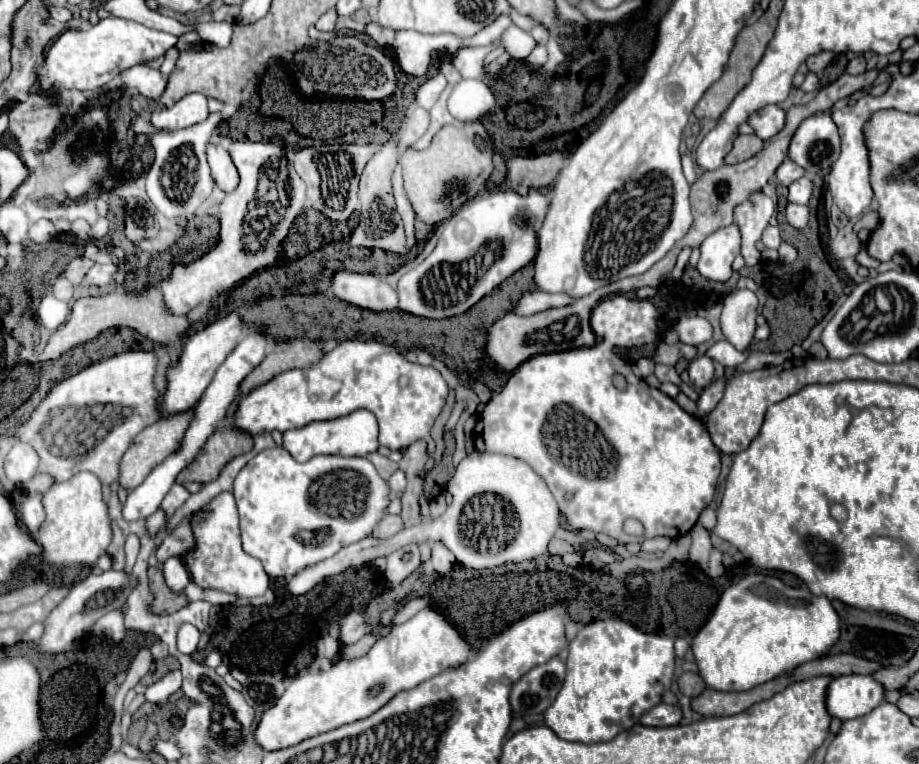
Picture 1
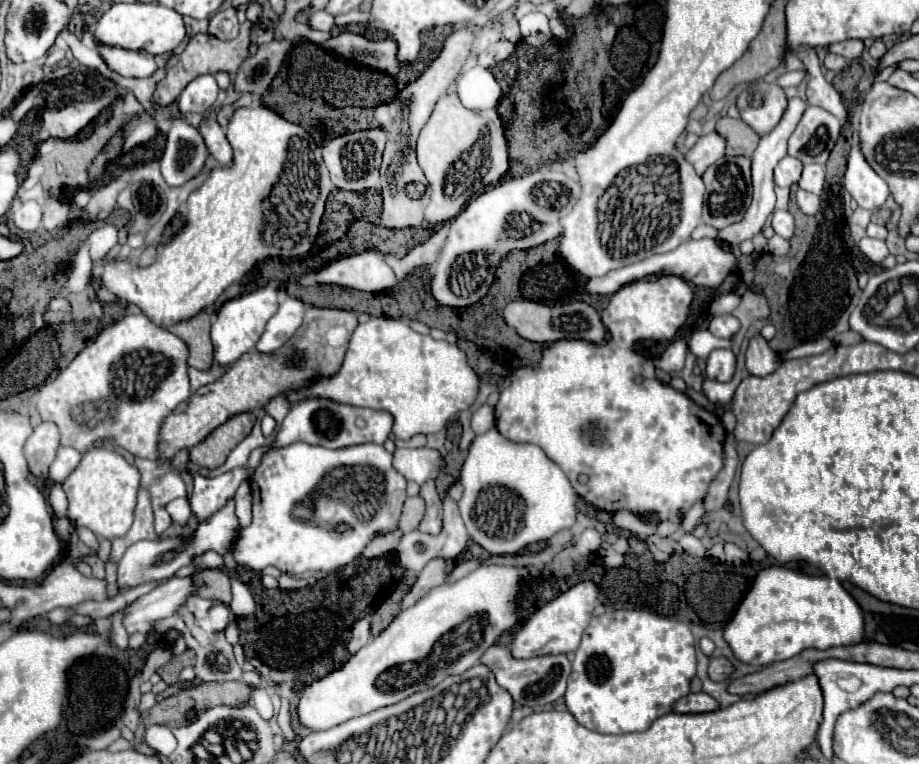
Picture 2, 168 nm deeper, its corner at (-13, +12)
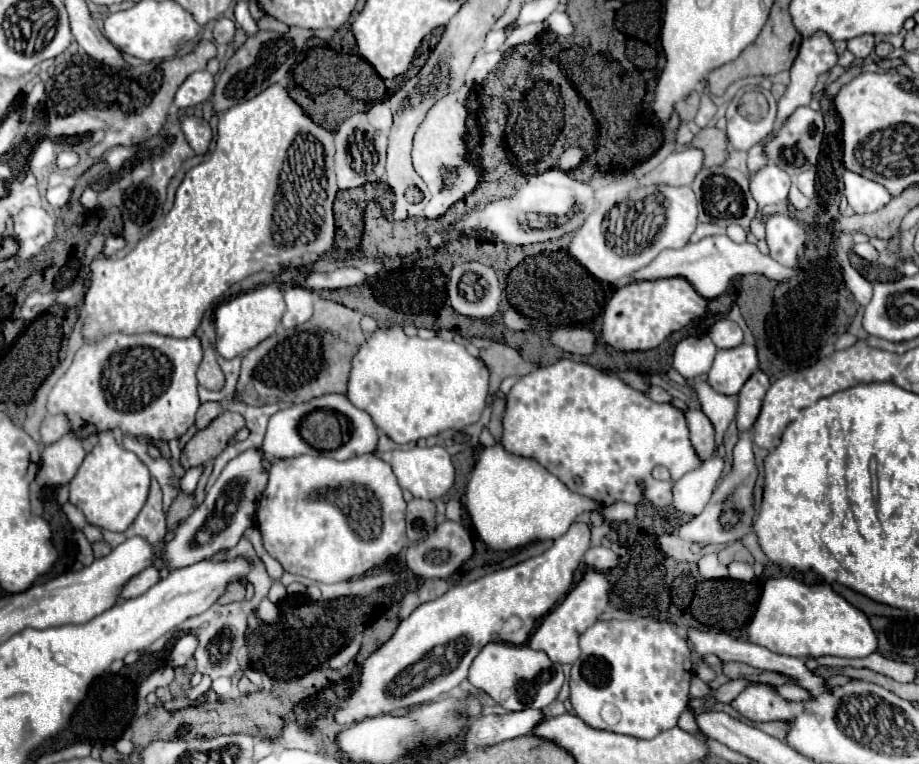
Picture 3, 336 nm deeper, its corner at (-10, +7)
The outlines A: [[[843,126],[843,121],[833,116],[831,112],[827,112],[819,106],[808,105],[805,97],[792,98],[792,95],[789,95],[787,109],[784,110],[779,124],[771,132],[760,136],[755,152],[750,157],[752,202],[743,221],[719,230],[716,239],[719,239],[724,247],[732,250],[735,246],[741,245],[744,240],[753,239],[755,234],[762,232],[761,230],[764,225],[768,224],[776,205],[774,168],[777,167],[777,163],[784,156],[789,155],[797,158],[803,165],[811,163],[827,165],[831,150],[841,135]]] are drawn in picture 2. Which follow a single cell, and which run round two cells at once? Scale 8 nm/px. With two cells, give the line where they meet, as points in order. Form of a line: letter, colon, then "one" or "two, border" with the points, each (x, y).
A: two, border (807, 104), (788, 137), (788, 154)

